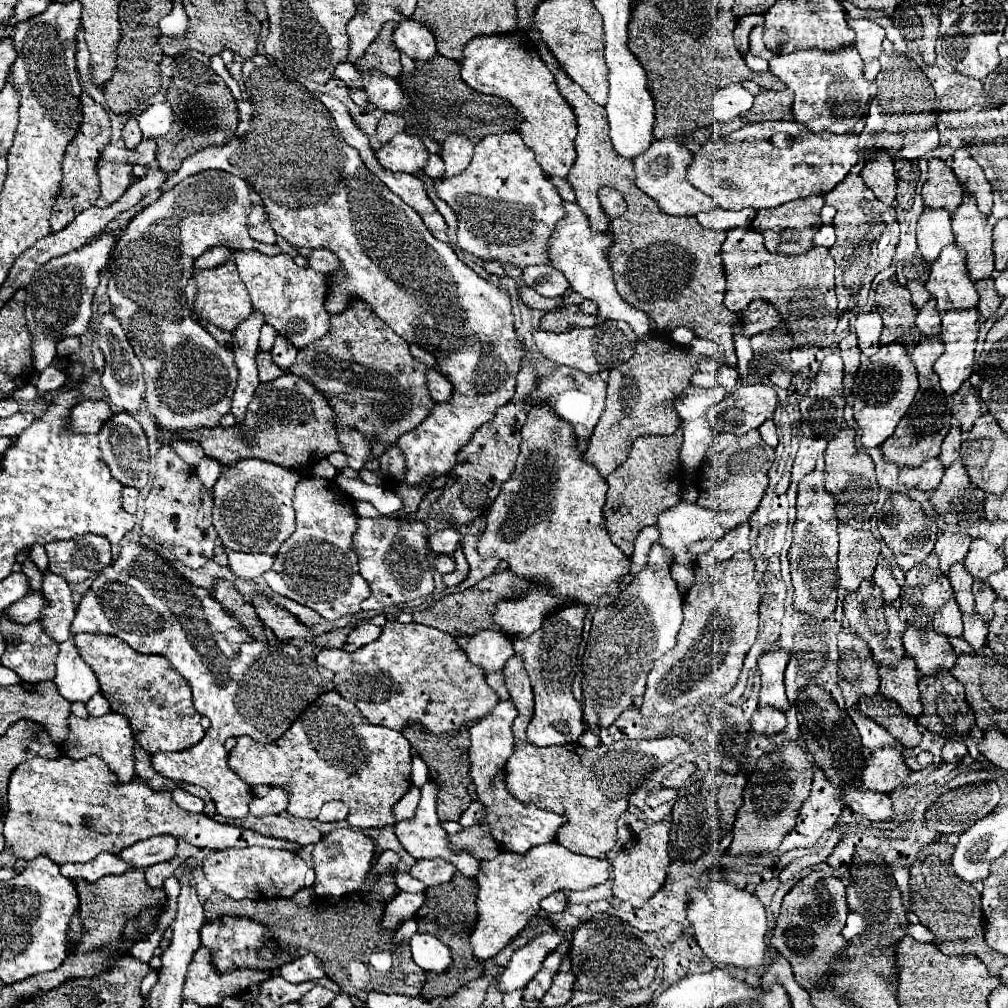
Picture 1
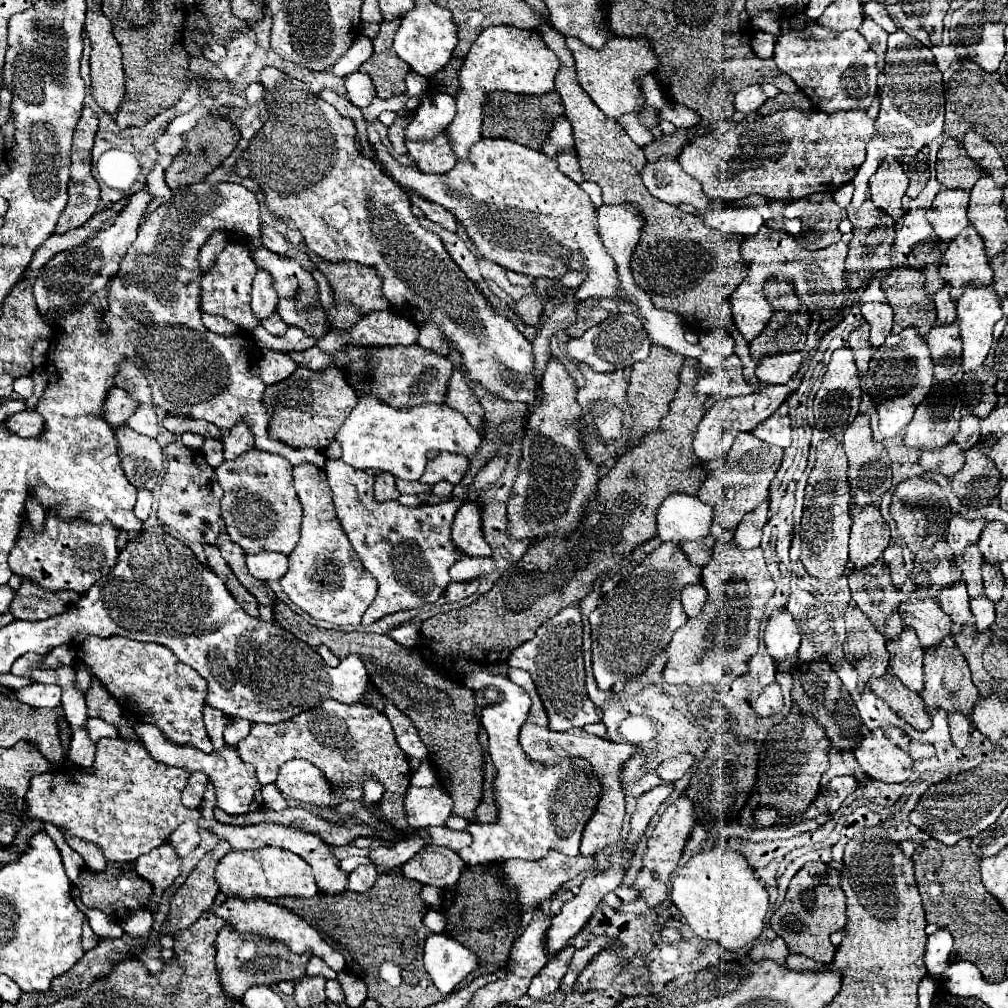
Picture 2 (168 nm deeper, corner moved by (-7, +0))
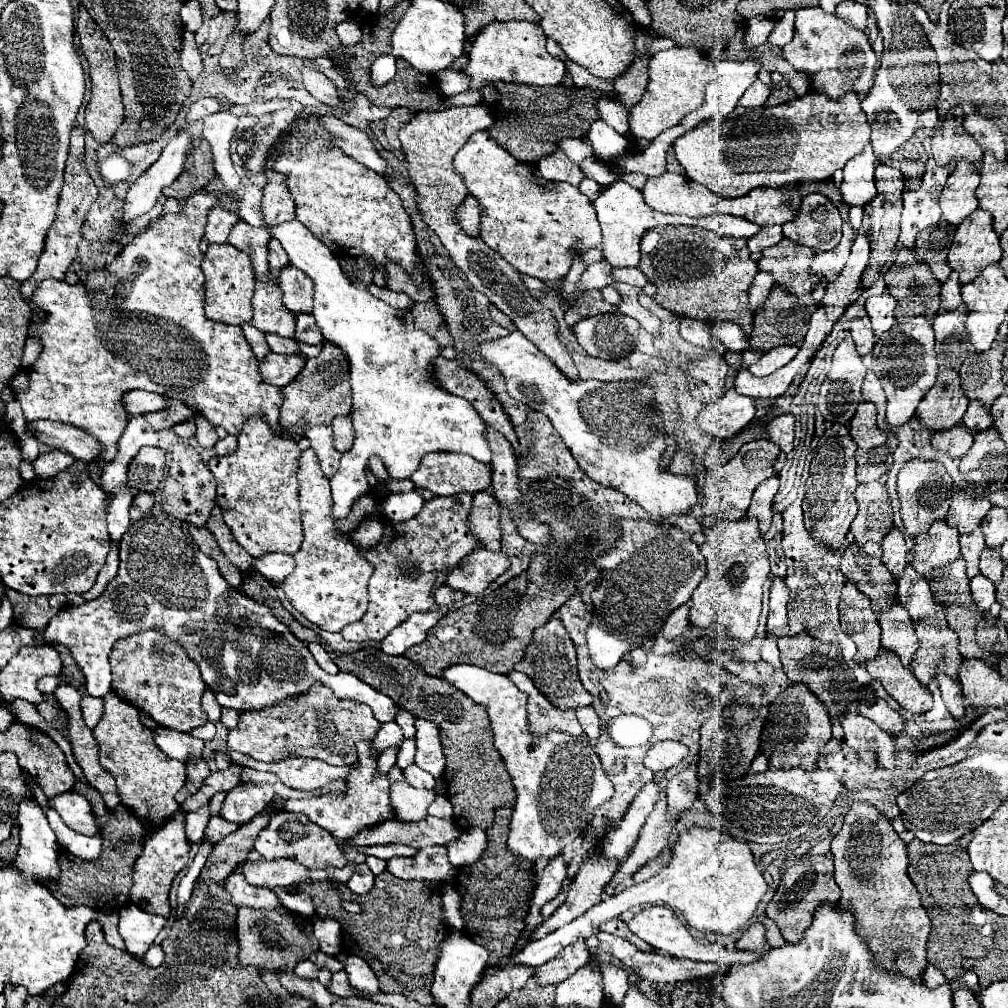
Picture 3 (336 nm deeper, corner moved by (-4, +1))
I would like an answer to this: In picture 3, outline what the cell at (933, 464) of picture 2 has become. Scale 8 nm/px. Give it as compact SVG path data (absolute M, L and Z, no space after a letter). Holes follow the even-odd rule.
M953 426L945 432L935 432L931 438L931 446L935 452L947 454L951 458L961 458L971 448L973 436L967 432L965 426Z

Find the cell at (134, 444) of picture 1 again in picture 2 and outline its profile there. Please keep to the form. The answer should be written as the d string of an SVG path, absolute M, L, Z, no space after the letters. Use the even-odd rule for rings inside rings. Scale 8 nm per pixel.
M126 425L116 429L116 437L126 479L136 489L154 489L164 467L162 447L156 443L156 439L134 433Z

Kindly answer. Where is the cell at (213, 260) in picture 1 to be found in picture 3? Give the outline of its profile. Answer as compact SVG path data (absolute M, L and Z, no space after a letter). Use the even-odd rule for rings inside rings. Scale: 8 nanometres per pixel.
M213 208L207 218L205 226L205 238L209 244L227 244L227 238L231 234L233 224L239 220L239 216L227 208Z

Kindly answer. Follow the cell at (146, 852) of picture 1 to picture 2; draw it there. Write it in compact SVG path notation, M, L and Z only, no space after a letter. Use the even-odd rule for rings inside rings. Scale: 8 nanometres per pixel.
M184 821L168 839L168 843L176 849L180 857L186 857L190 851L194 851L200 843L200 827L196 821Z

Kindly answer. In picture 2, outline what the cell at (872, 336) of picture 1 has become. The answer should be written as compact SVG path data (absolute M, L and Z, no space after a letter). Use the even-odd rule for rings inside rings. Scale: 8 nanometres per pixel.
M864 303L862 315L870 323L870 343L880 347L892 331L892 307L888 303Z

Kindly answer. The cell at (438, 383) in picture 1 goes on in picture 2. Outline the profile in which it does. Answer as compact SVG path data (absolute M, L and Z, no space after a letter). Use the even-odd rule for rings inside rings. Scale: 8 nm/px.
M454 367L454 375L450 379L450 387L448 387L448 395L446 395L446 405L458 409L474 425L474 429L484 433L486 423L488 423L486 415L484 415L484 407L480 405L478 397L466 385L460 367Z

